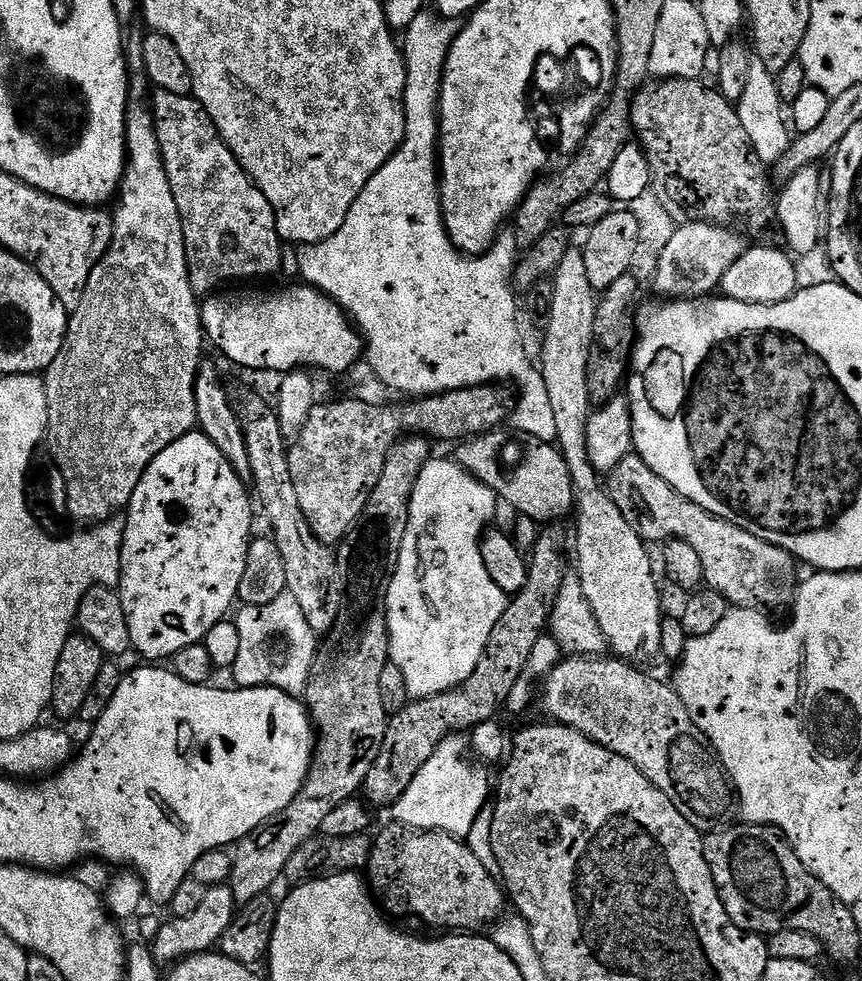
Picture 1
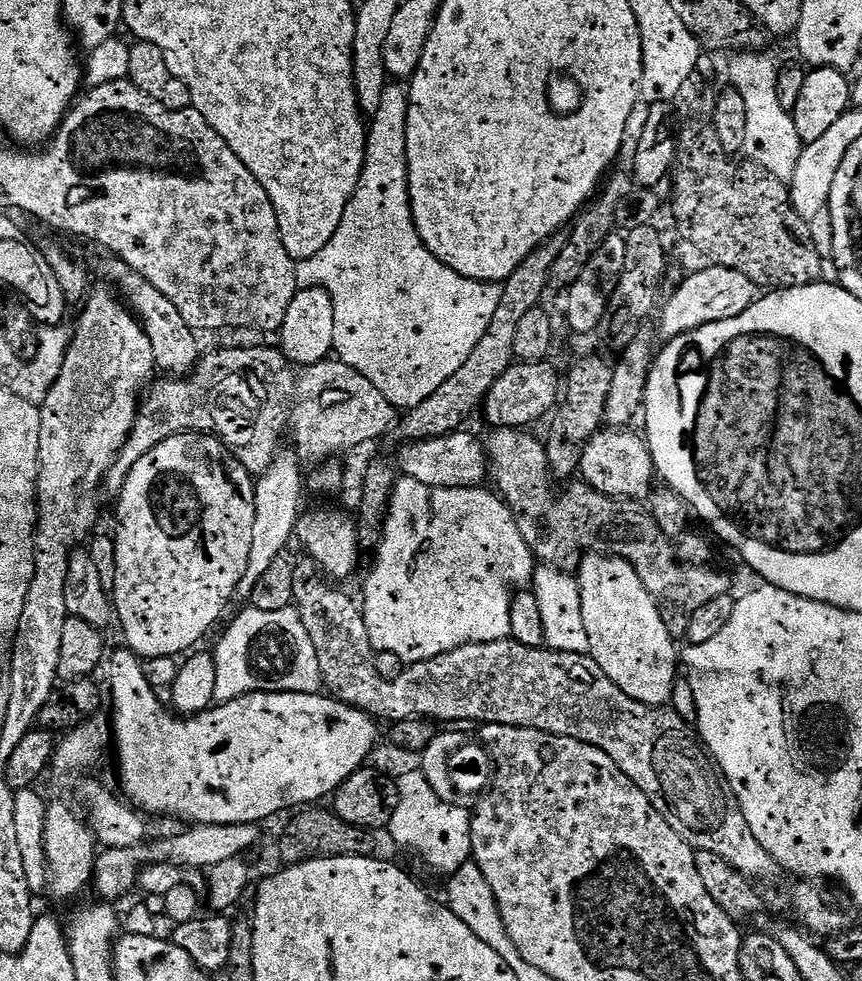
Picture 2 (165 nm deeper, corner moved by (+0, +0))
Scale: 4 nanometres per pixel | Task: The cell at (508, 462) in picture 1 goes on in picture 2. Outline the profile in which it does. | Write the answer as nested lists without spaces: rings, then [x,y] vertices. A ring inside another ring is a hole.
[[[468,430],[451,432],[445,436],[436,436],[432,440],[413,440],[403,445],[398,468],[409,480],[417,480],[431,488],[479,488],[490,476],[490,461],[483,443],[480,444],[468,433]]]

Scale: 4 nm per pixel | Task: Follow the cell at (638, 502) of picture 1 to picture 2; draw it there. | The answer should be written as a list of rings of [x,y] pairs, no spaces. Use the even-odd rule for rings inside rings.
[[[609,427],[592,435],[580,463],[579,475],[583,483],[607,496],[630,500],[640,500],[653,491],[652,479],[655,481],[658,473],[652,462],[652,451],[648,449],[647,439],[632,431]]]

